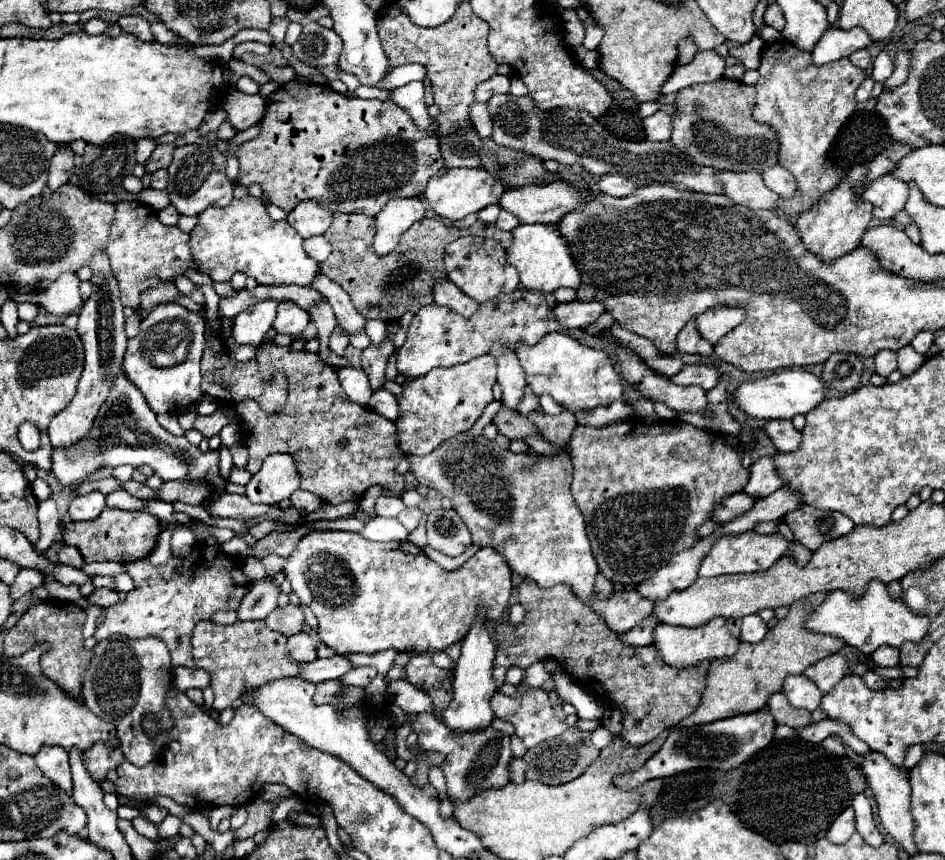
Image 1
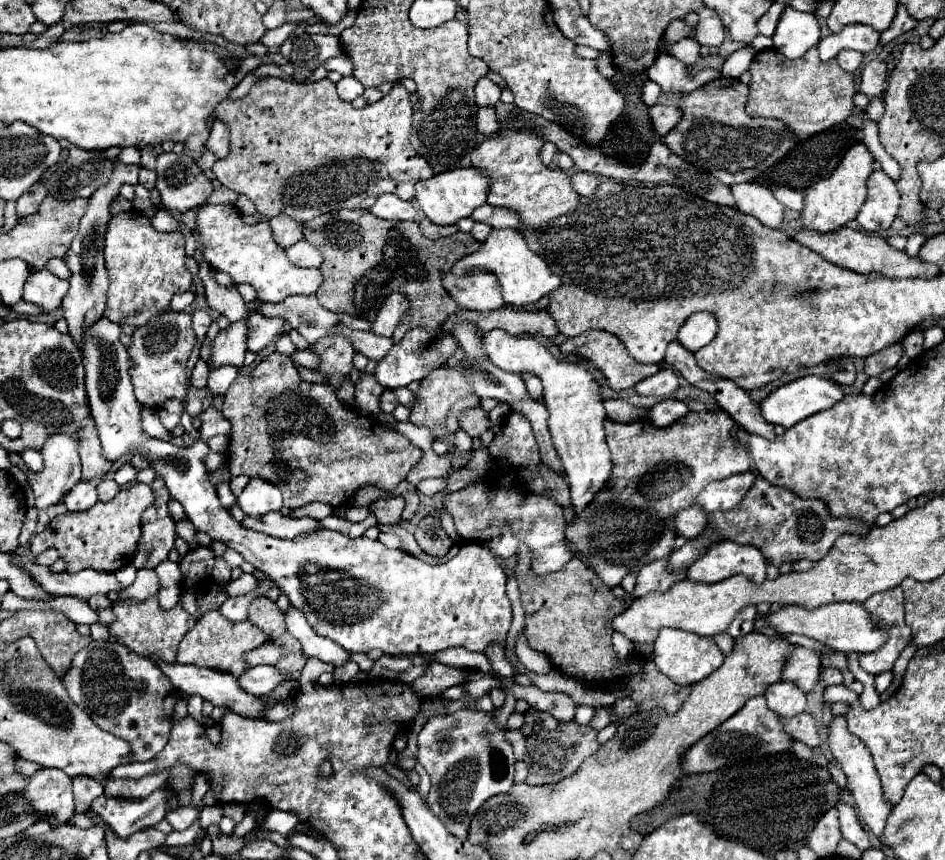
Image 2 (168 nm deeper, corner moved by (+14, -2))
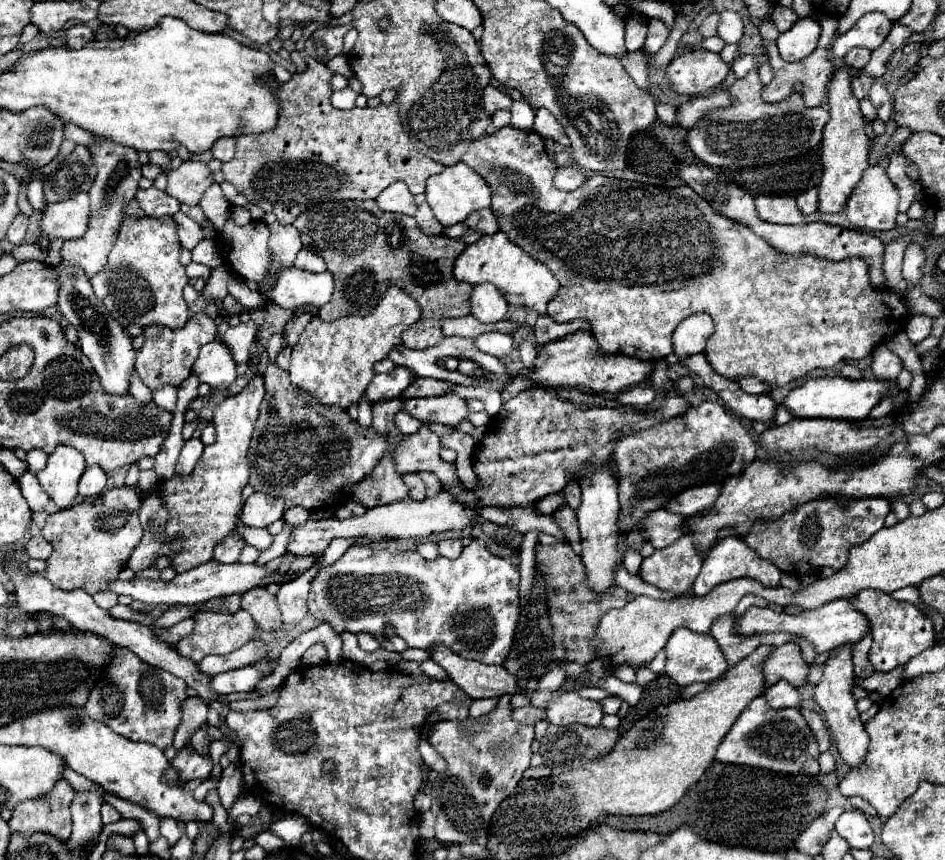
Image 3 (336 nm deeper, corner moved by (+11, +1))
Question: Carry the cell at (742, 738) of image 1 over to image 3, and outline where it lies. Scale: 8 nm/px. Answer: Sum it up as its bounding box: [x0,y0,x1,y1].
[716,696,818,774]

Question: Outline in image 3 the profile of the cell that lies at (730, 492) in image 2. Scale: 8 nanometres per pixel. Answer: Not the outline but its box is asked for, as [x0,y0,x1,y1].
[666,484,722,518]

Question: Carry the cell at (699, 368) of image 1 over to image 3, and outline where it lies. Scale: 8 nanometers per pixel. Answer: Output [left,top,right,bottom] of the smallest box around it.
[618,384,654,406]

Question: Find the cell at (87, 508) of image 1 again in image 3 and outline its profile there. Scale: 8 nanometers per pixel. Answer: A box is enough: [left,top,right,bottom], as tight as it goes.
[78,466,106,498]

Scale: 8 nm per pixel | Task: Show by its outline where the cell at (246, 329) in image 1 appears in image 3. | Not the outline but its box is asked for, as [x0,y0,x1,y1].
[192,338,236,390]

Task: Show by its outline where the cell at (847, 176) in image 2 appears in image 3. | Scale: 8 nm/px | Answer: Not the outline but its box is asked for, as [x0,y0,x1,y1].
[818,68,870,214]

